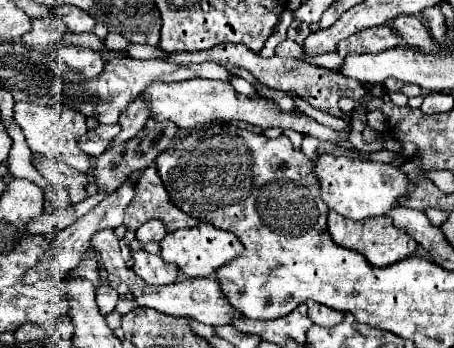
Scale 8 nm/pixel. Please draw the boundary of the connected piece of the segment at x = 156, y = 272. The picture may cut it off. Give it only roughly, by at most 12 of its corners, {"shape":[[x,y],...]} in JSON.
{"shape":[[134,253],[134,273],[148,285],[172,285],[178,269],[160,255]]}

